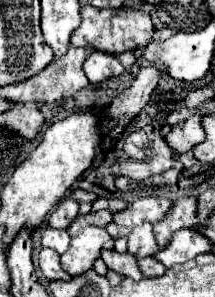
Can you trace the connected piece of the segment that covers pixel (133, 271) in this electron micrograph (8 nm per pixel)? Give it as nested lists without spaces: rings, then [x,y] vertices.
[[[103,250],[101,258],[103,258],[103,262],[107,264],[109,270],[115,270],[121,276],[129,276],[133,280],[141,280],[143,278],[141,270],[137,268],[137,258],[133,254],[129,254],[129,252],[121,254],[117,250]]]

